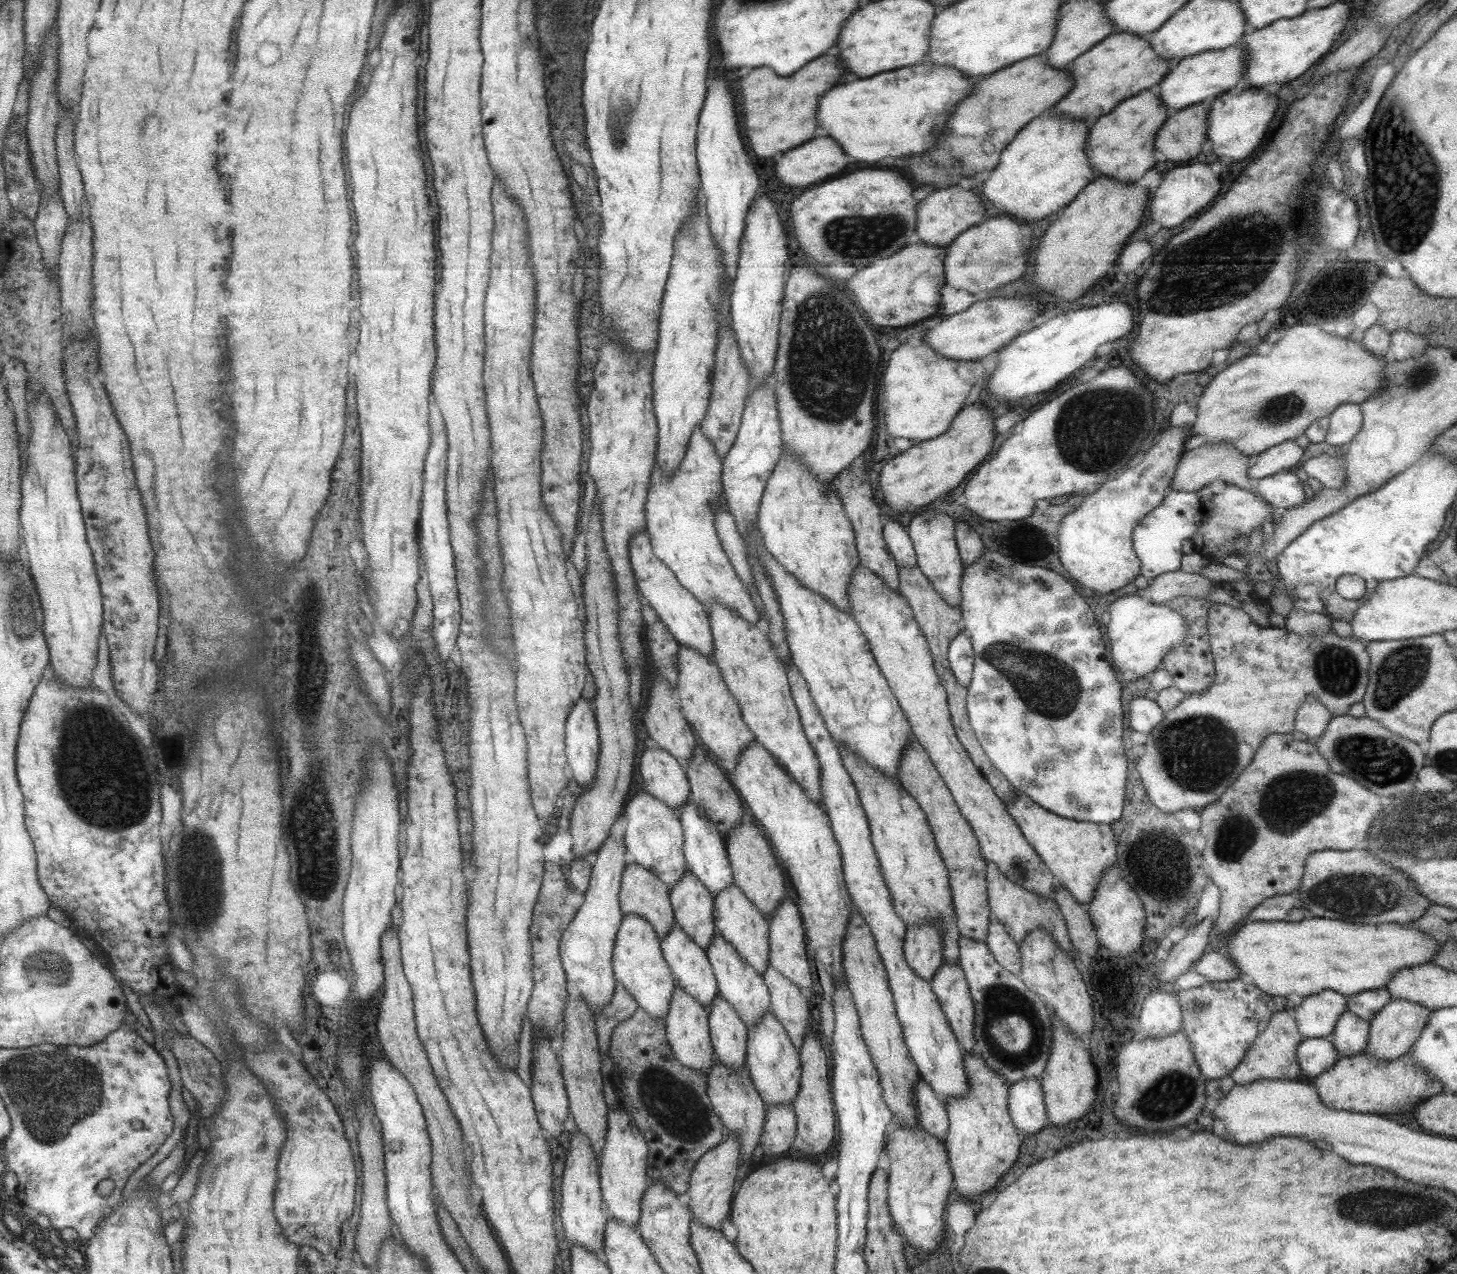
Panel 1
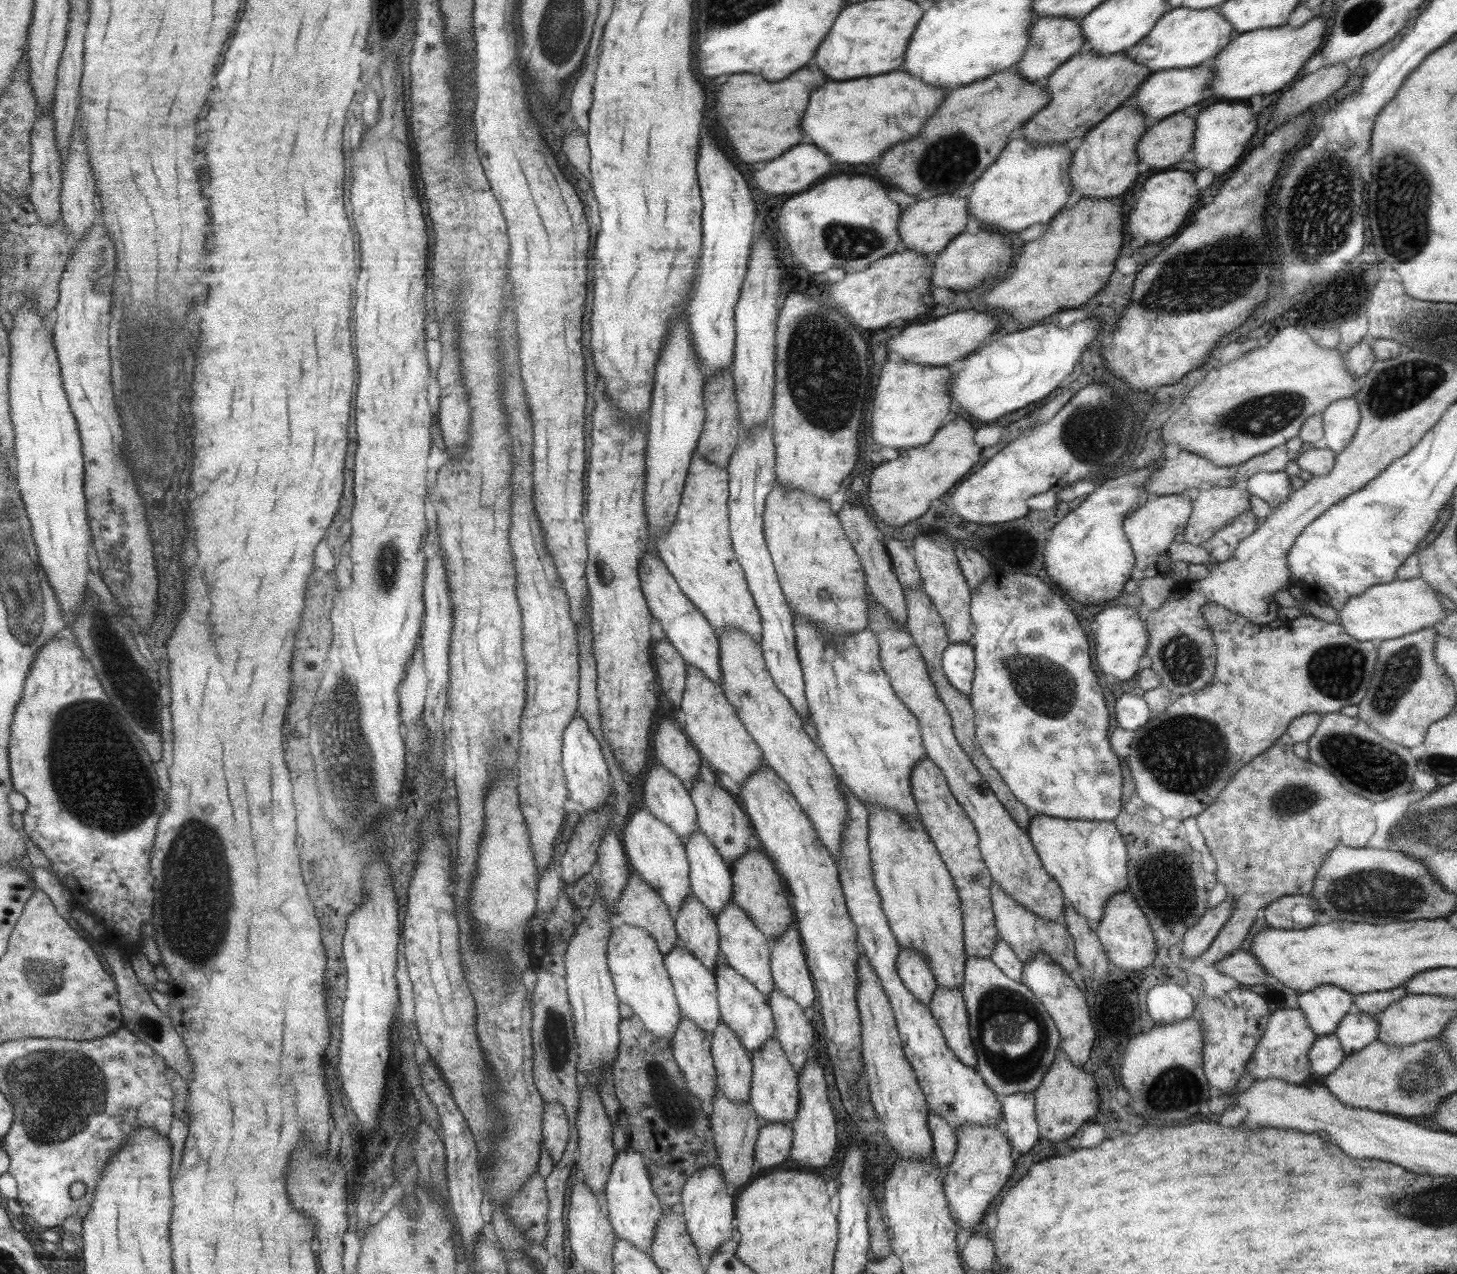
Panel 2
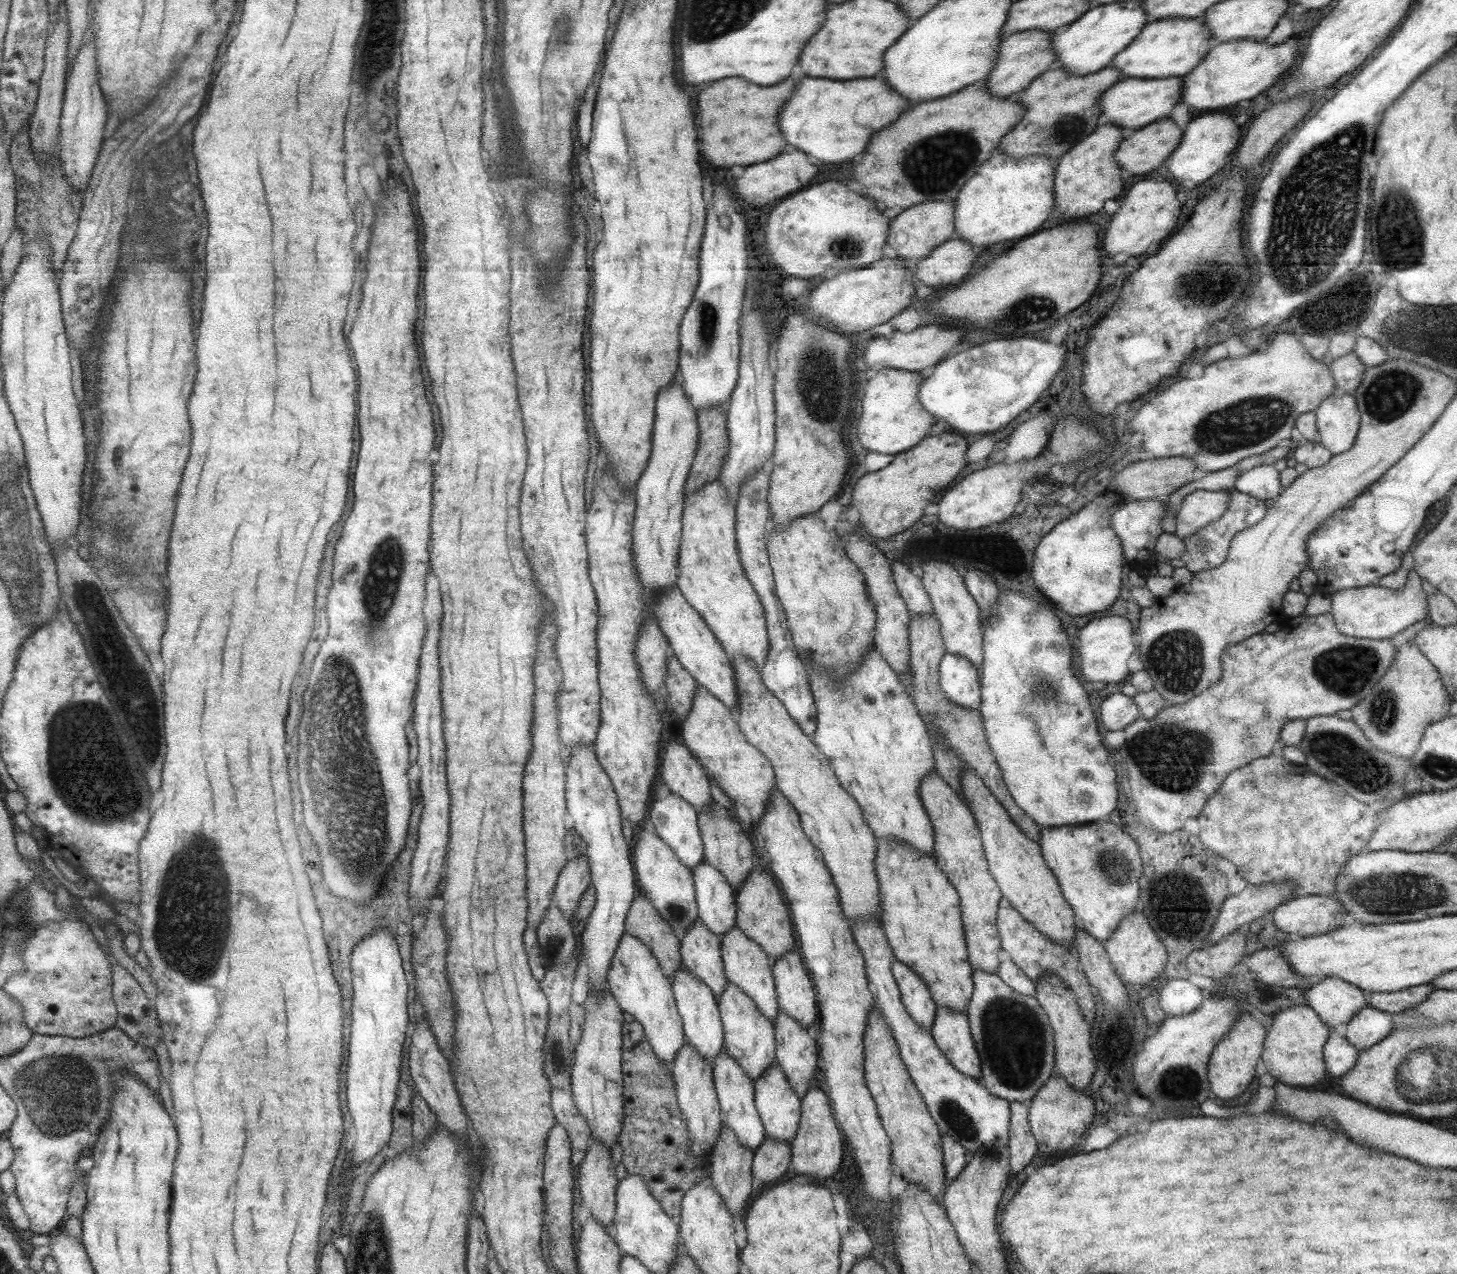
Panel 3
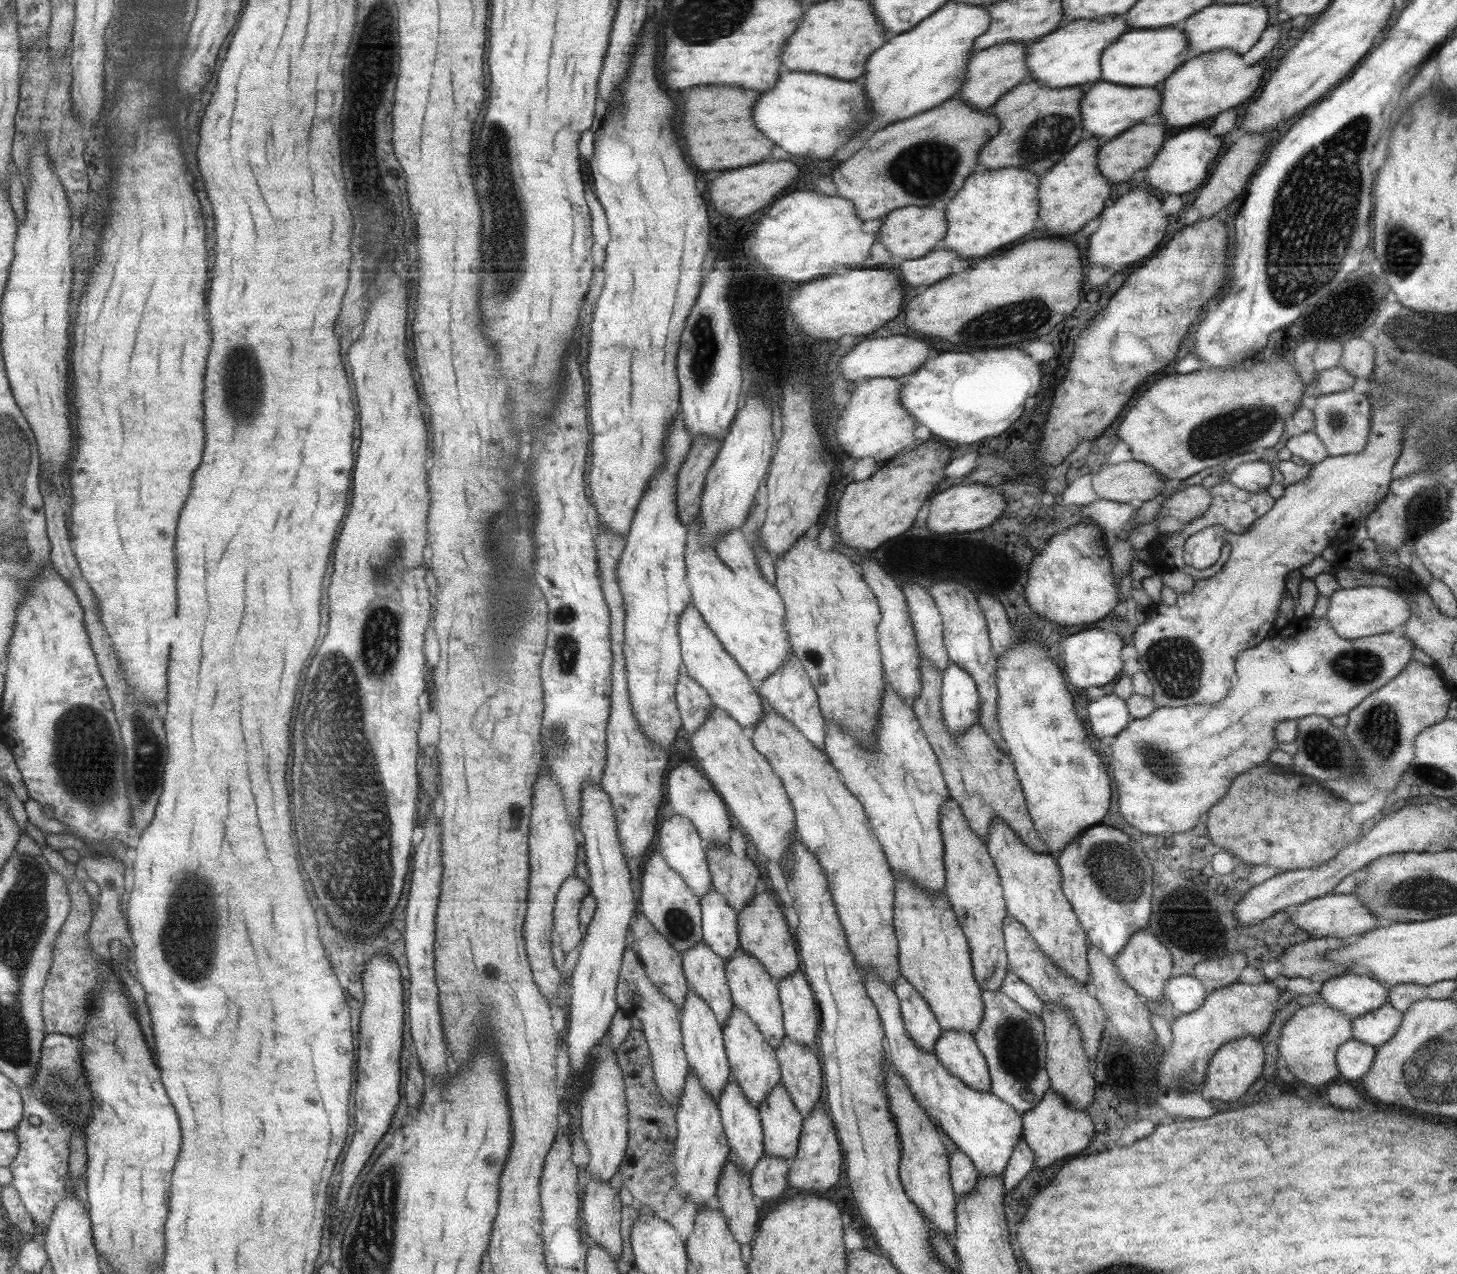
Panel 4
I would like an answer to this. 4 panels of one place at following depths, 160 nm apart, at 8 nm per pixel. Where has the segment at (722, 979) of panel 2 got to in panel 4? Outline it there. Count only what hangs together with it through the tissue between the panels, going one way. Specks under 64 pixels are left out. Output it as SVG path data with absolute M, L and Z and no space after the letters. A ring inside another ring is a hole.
M735 1004L722 1026L722 1041L733 1080L739 1085L745 1098L757 1109L770 1088L780 1082L775 1049L767 1044L757 1025Z

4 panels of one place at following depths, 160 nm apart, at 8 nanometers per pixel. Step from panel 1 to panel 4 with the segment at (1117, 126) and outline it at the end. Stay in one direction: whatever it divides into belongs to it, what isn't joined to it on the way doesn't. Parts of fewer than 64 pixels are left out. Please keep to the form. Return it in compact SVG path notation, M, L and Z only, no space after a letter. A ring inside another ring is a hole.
M1085 136L1071 150L1068 150L1061 160L1057 161L1039 181L1039 218L1043 220L1043 228L1055 237L1063 237L1065 234L1072 235L1085 222L1102 213L1106 198L1109 198L1109 181L1099 172L1097 166L1097 153L1102 140L1097 137Z

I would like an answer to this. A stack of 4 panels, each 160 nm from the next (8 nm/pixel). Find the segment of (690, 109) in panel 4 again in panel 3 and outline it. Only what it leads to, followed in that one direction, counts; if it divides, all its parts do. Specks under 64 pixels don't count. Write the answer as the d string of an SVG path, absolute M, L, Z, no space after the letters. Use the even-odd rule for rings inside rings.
M733 76L717 80L709 88L699 92L695 104L699 110L699 144L705 160L709 158L713 166L727 168L733 164L747 166L755 162L765 162L777 156L785 146L785 140L777 126L777 114L795 90L795 84L795 78L787 78L775 86L763 88Z

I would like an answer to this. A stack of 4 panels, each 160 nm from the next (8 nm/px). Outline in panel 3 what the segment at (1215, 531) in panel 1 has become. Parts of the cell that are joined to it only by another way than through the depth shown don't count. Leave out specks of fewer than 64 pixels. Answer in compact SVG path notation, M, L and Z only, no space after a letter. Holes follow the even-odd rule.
M1194 490L1190 492L1182 501L1175 516L1174 535L1182 539L1187 538L1210 522L1215 522L1223 514L1229 501L1229 491Z

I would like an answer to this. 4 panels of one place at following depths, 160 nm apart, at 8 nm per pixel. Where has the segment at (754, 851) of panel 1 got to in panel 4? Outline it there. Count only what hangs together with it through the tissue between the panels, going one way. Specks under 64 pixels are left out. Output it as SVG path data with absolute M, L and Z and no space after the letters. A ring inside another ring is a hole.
M765 890L754 894L751 900L748 900L747 904L736 912L739 946L756 958L772 978L777 980L795 972L799 966L798 951L795 950L796 941L789 933L783 910L784 908L775 901L775 898Z

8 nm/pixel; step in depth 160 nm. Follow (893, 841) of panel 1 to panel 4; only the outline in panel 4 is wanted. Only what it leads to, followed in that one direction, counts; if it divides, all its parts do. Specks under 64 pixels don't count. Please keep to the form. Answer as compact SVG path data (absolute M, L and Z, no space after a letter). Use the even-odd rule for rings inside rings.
M892 870L892 875L898 972L929 1005L941 1030L965 1031L971 1035L981 1020L982 990L972 973L969 943L955 920L946 894L943 890L943 893L934 895L896 870Z

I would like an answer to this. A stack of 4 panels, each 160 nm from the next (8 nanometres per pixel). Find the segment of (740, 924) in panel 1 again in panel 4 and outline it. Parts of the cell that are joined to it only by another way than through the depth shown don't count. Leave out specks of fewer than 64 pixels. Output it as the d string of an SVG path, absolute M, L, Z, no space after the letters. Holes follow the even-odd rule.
M737 947L724 961L727 984L733 1004L737 1005L757 1025L769 1046L774 1049L785 1036L782 1025L782 1010L778 999L777 979L763 968L763 965L753 958L746 950Z

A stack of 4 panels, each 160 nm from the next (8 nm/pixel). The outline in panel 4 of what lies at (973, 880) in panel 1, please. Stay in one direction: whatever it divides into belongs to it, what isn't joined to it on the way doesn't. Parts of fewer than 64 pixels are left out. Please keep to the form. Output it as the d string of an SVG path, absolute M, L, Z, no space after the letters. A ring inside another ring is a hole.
M953 798L945 800L939 808L938 827L943 840L943 862L945 869L944 892L958 921L966 941L974 979L981 990L999 989L1009 970L1004 949L1002 921L1006 904L1002 897L1002 886L985 840L979 838L968 825L957 802Z

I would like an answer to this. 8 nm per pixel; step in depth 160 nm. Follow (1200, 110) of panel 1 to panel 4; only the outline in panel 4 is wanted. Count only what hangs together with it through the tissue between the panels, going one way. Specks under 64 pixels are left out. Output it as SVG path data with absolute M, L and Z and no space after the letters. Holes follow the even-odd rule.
M1137 123L1127 128L1116 137L1101 142L1097 153L1099 172L1111 183L1127 182L1135 170L1143 170L1162 147L1169 128L1161 125Z

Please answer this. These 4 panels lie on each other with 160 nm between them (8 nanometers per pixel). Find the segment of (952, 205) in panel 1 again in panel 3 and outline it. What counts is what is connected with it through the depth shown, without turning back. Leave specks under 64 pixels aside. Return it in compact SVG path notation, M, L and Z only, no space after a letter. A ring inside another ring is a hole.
M923 202L923 204L915 204L911 208L903 209L901 214L897 214L891 224L889 224L889 236L887 236L887 244L895 250L897 257L901 258L925 258L929 256L929 252L943 244L953 232L954 227L954 206L947 202Z

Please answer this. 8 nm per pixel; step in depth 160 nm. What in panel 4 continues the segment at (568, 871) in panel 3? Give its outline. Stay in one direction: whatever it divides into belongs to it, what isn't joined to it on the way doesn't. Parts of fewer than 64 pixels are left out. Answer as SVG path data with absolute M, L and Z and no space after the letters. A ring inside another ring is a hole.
M573 874L571 877L567 877L558 888L554 898L553 907L553 924L552 932L557 940L558 946L562 949L564 954L572 950L581 942L582 936L580 933L580 924L578 918L578 910L582 903L583 897L589 892L588 886L585 882Z

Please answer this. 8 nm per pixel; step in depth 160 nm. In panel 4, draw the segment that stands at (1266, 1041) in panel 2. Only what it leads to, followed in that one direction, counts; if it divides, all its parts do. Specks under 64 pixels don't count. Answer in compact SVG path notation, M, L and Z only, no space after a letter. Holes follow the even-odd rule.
M1329 1005L1303 1006L1303 1008L1295 1010L1295 1014L1283 1023L1276 1046L1279 1058L1285 1062L1285 1068L1294 1076L1295 1080L1301 1080L1305 1084L1325 1084L1329 1080L1334 1080L1335 1076L1339 1074L1336 1070L1336 1048L1349 1039L1351 1039L1351 1018L1343 1016Z

